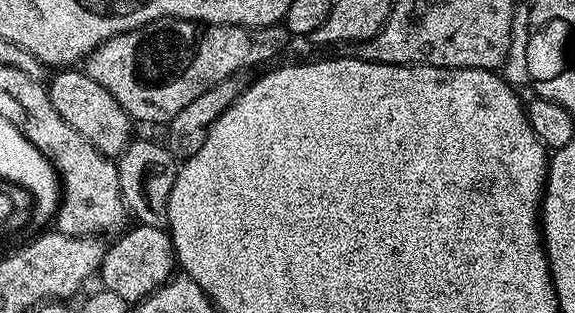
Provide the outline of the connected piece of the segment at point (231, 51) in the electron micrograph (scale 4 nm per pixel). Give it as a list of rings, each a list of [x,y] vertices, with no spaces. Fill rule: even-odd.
[[[160,18],[148,22],[125,34],[116,34],[101,46],[95,47],[89,57],[84,59],[83,69],[95,84],[103,84],[111,96],[121,105],[122,110],[130,119],[138,118],[141,122],[161,122],[167,124],[175,116],[175,112],[187,108],[195,96],[203,96],[207,88],[219,84],[219,80],[240,75],[241,70],[248,66],[264,67],[288,42],[291,35],[284,25],[276,26],[211,26],[198,29],[194,23],[186,22],[184,18]]]

